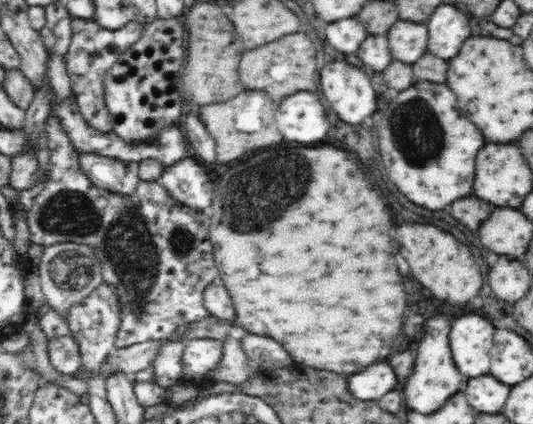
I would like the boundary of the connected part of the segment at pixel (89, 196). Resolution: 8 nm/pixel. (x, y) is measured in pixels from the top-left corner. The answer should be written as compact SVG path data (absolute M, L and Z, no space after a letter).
M54 103L48 117L47 147L50 155L50 174L38 197L34 197L27 213L27 225L31 243L49 247L54 243L78 243L89 245L101 261L103 281L114 286L120 300L120 329L115 348L124 348L153 339L170 339L178 325L200 321L210 313L204 305L204 289L220 278L220 270L214 261L214 249L209 238L209 212L190 209L174 199L158 181L140 181L132 195L122 195L99 188L79 164L79 152L67 138L55 115Z

